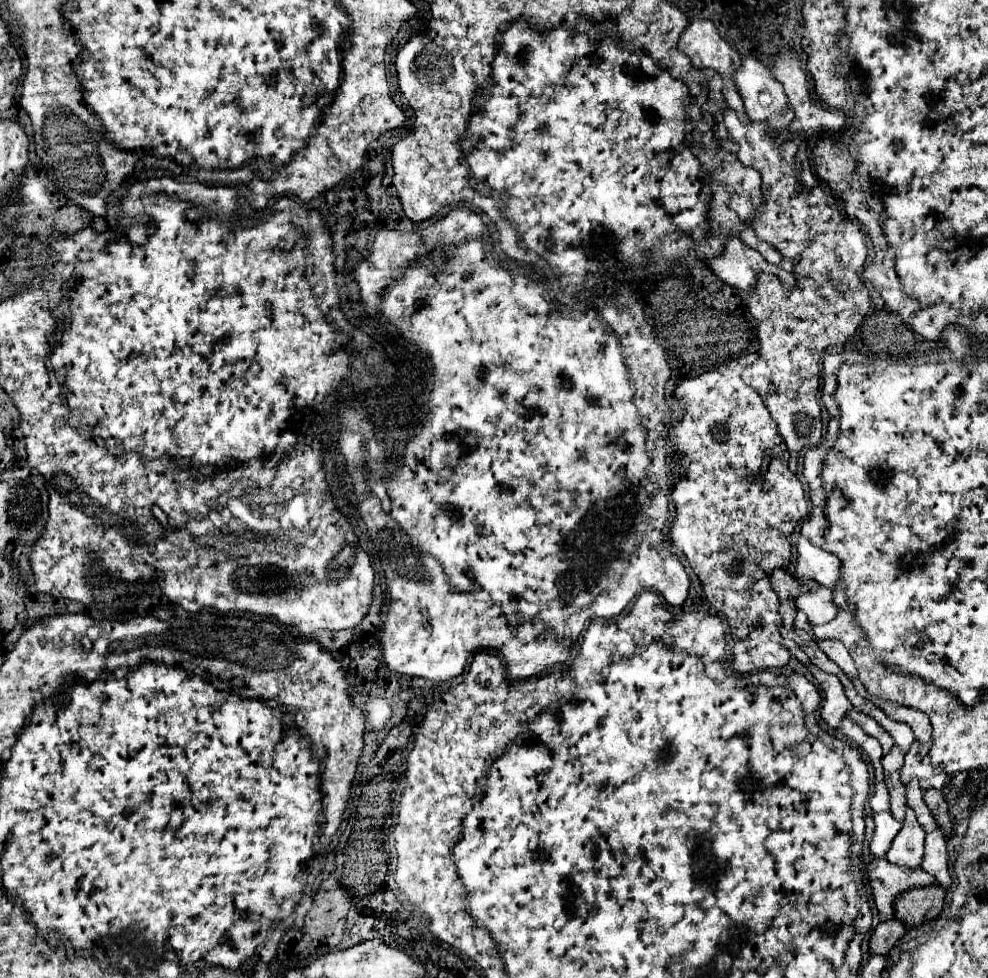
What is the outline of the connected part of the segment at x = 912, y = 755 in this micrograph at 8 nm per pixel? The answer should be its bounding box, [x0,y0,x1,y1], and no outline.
[902,743,934,789]

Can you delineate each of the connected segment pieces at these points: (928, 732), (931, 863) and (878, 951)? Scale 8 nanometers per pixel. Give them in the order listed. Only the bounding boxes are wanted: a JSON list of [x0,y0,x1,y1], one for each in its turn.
[[870,697,932,751],[922,829,952,889],[870,919,906,957]]

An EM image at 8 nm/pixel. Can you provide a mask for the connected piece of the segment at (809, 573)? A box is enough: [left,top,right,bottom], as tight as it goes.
[796,537,840,591]

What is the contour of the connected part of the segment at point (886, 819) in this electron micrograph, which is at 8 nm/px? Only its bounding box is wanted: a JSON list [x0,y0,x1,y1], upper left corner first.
[870,813,902,857]

